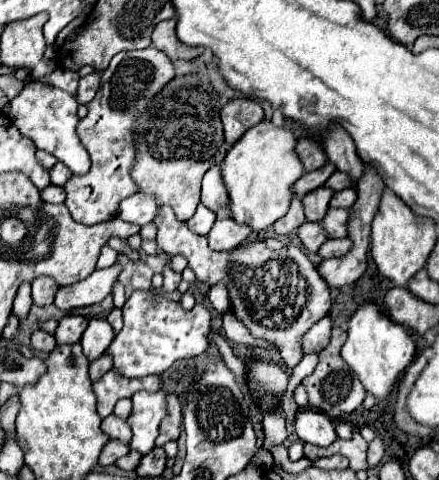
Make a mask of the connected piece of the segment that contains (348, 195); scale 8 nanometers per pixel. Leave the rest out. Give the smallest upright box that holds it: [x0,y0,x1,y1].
[331,188,357,208]

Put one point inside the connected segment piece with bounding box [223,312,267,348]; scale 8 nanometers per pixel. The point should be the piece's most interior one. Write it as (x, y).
(232, 327)

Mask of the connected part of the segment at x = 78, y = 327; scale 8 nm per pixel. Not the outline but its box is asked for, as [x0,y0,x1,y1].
[55,314,87,346]

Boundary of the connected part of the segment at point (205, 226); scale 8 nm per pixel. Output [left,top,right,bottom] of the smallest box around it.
[187,204,215,234]

